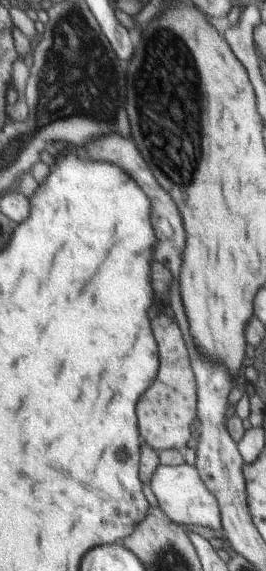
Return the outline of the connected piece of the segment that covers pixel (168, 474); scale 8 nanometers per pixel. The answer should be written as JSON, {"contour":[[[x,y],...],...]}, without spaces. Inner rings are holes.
{"contour":[[[160,464],[149,481],[150,490],[161,512],[172,522],[178,525],[205,527],[212,531],[221,531],[221,519],[217,501],[202,483],[194,466],[162,465]]]}

